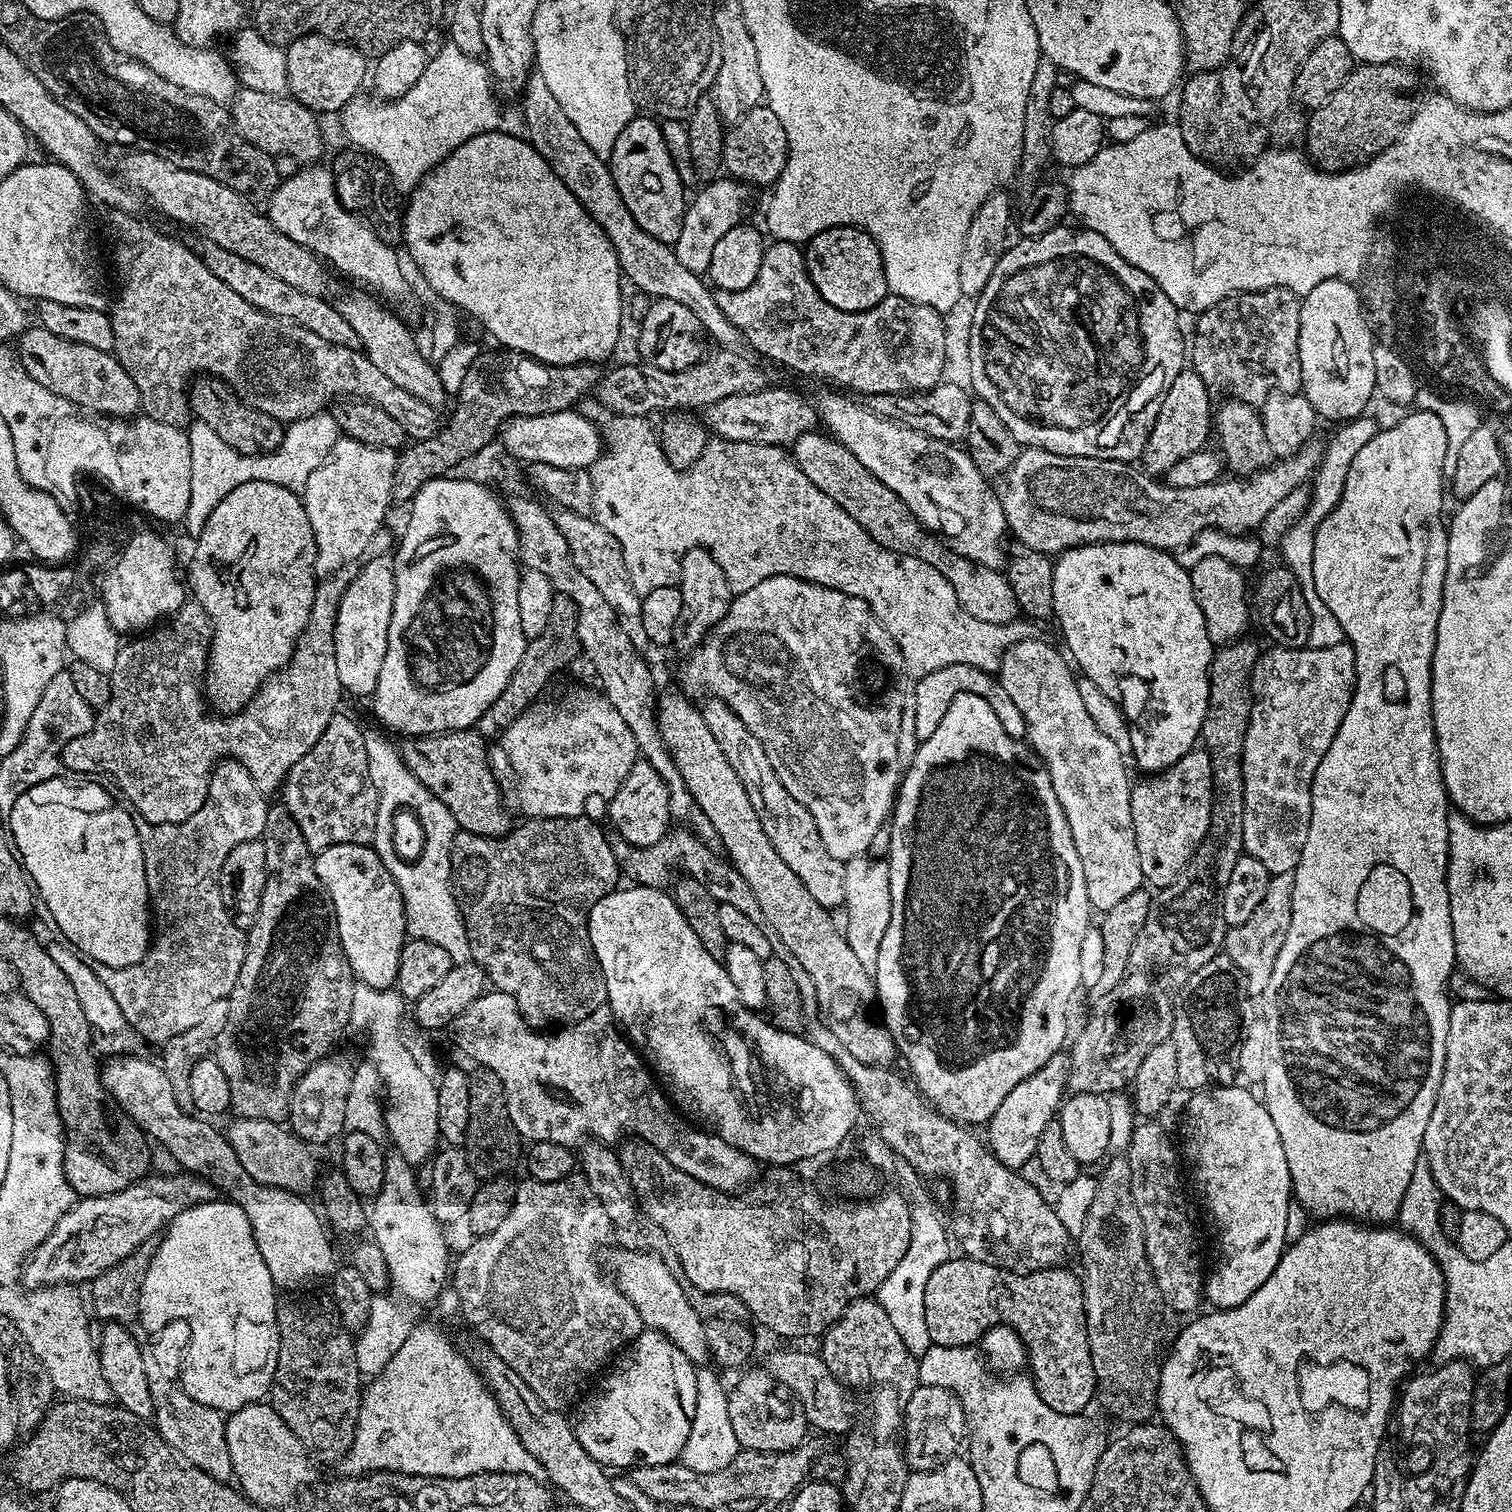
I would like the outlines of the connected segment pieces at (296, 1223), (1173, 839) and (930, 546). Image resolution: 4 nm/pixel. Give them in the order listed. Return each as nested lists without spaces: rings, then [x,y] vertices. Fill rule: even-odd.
[[[140,1056],[116,1058],[103,1065],[101,1080],[109,1097],[144,1131],[149,1141],[157,1140],[184,1167],[181,1169],[185,1173],[209,1180],[219,1191],[221,1188],[224,1191],[221,1193],[250,1218],[258,1254],[262,1254],[262,1262],[266,1262],[266,1270],[270,1270],[277,1289],[292,1294],[312,1290],[315,1284],[323,1280],[325,1283],[335,1274],[336,1248],[321,1213],[317,1209],[315,1212],[301,1193],[259,1184],[250,1178],[250,1174],[242,1170],[242,1162],[238,1162],[238,1154],[234,1154],[227,1135],[212,1125],[215,1123],[197,1119],[180,1107],[174,1098],[174,1086],[170,1086],[170,1078],[166,1078],[159,1063],[151,1064]]]
[[[1193,750],[1185,754],[1178,762],[1167,765],[1163,770],[1149,775],[1144,780],[1132,784],[1130,810],[1132,811],[1132,829],[1136,835],[1138,862],[1142,862],[1142,874],[1153,889],[1170,886],[1178,874],[1190,862],[1196,848],[1208,833],[1212,821],[1212,767],[1207,751]]]
[[[813,430],[802,434],[791,445],[790,455],[802,474],[806,474],[806,478],[810,478],[810,482],[814,482],[822,494],[834,498],[834,502],[838,502],[838,506],[842,506],[842,510],[846,510],[846,514],[850,514],[850,518],[854,518],[854,522],[858,522],[858,526],[862,526],[862,530],[866,530],[874,542],[899,556],[913,556],[934,566],[934,570],[938,570],[938,574],[942,574],[942,578],[954,586],[954,594],[966,614],[995,624],[1011,624],[1017,619],[1014,590],[1010,590],[1008,577],[1003,571],[959,556],[941,537],[927,528],[921,528],[914,514],[910,514],[908,507],[901,502],[898,494],[894,494],[894,490],[890,490],[890,486],[878,482],[878,478],[874,478],[874,474],[870,474],[870,470],[866,470],[866,466],[862,466],[862,462],[858,462],[850,450],[846,450],[846,446],[839,444],[831,435],[822,436],[819,432]]]

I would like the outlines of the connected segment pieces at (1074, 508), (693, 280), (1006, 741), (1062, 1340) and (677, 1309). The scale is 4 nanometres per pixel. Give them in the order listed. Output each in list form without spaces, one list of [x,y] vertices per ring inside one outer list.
[[[1313,438],[1308,440],[1300,447],[1292,456],[1285,456],[1277,459],[1269,468],[1263,468],[1260,472],[1255,472],[1253,476],[1247,478],[1224,478],[1215,484],[1207,484],[1206,486],[1190,486],[1189,488],[1171,488],[1166,482],[1153,478],[1147,472],[1139,467],[1133,466],[1131,463],[1123,460],[1107,460],[1106,458],[1078,458],[1077,456],[1067,456],[1066,454],[1054,454],[1050,450],[1042,450],[1041,448],[1025,447],[1021,451],[1020,456],[1014,462],[1014,466],[1003,477],[1002,483],[1005,484],[1004,489],[999,489],[1000,505],[1004,508],[1004,517],[1008,520],[1008,532],[1016,535],[1015,539],[1020,542],[1026,542],[1030,550],[1035,552],[1046,552],[1049,554],[1059,554],[1068,552],[1072,548],[1077,548],[1083,544],[1113,544],[1114,542],[1142,542],[1146,546],[1154,546],[1155,548],[1163,548],[1165,550],[1179,550],[1189,547],[1195,541],[1201,532],[1207,531],[1208,528],[1219,528],[1221,532],[1229,534],[1241,534],[1240,532],[1248,532],[1259,529],[1260,524],[1266,518],[1266,514],[1270,514],[1270,510],[1274,510],[1274,506],[1278,506],[1278,502],[1282,502],[1282,498],[1286,498],[1286,494],[1290,494],[1290,490],[1301,487],[1305,483],[1304,479],[1311,477],[1313,473],[1321,466],[1324,458],[1325,445],[1319,444],[1319,439]]]
[[[534,70],[529,73],[523,95],[527,143],[532,145],[535,152],[542,154],[542,158],[546,158],[550,170],[554,170],[554,174],[566,182],[566,190],[570,190],[570,194],[582,202],[586,214],[590,214],[590,218],[602,226],[606,238],[610,238],[610,246],[614,246],[614,254],[618,254],[623,279],[627,283],[629,280],[637,293],[686,306],[686,310],[698,318],[705,333],[717,340],[720,348],[739,349],[742,344],[740,331],[726,318],[726,314],[722,314],[722,310],[718,310],[713,289],[706,283],[705,277],[701,273],[686,270],[686,266],[678,262],[673,245],[658,242],[654,234],[646,234],[646,230],[634,222],[634,214],[630,214],[626,202],[622,202],[622,194],[618,194],[618,186],[614,186],[611,167],[598,158],[598,154],[594,154],[586,142],[582,142],[570,118],[566,118],[566,110],[562,110],[558,98],[550,94],[550,88],[540,72]]]
[[[958,694],[958,698],[954,698],[954,702],[950,702],[950,707],[946,709],[946,715],[943,716],[942,722],[938,722],[938,726],[934,730],[934,734],[930,734],[930,738],[919,741],[916,749],[916,758],[911,764],[907,765],[906,775],[901,779],[900,789],[896,792],[896,802],[892,805],[892,815],[890,817],[890,829],[892,833],[888,836],[888,844],[892,847],[892,856],[890,855],[890,867],[892,870],[892,889],[890,890],[890,926],[886,926],[886,934],[882,938],[882,947],[878,950],[878,966],[874,973],[876,981],[876,995],[878,997],[879,1011],[884,1011],[882,1015],[882,1023],[888,1029],[888,1033],[892,1035],[897,1049],[908,1059],[908,1068],[912,1071],[911,1079],[914,1081],[915,1087],[918,1089],[925,1101],[930,1102],[931,1107],[941,1116],[945,1116],[947,1120],[955,1120],[957,1124],[965,1126],[987,1125],[989,1118],[998,1110],[998,1106],[1002,1106],[1002,1101],[1006,1098],[1006,1094],[1010,1094],[1010,1090],[1014,1090],[1014,1086],[1018,1086],[1018,1082],[1022,1082],[1026,1078],[1030,1078],[1030,1074],[1034,1074],[1038,1070],[1042,1070],[1042,1066],[1046,1066],[1046,1062],[1050,1062],[1050,1058],[1057,1055],[1061,1051],[1060,1048],[1069,1039],[1068,1036],[1068,999],[1081,991],[1081,943],[1085,937],[1086,930],[1090,926],[1088,920],[1088,912],[1090,913],[1090,905],[1088,903],[1088,895],[1086,894],[1086,878],[1082,874],[1082,862],[1078,858],[1078,850],[1074,850],[1074,838],[1070,834],[1070,826],[1066,822],[1066,814],[1062,810],[1062,806],[1058,802],[1058,794],[1054,794],[1054,786],[1050,782],[1050,774],[1046,770],[1046,766],[1042,762],[1042,758],[1033,752],[1031,747],[1021,737],[1006,734],[1006,730],[1002,730],[1002,722],[998,722],[998,714],[994,714],[994,710],[990,706],[990,702],[986,702],[986,698],[978,698],[978,694]]]
[[[949,1258],[946,1262],[942,1262],[942,1266],[938,1266],[938,1270],[934,1270],[934,1274],[930,1274],[930,1282],[926,1282],[926,1294],[924,1295],[924,1301],[926,1302],[926,1326],[930,1329],[932,1343],[938,1346],[950,1346],[951,1348],[972,1346],[981,1339],[989,1328],[1008,1325],[1022,1338],[1024,1349],[1028,1352],[1027,1367],[1030,1369],[1032,1382],[1036,1385],[1042,1402],[1046,1402],[1046,1406],[1050,1406],[1050,1410],[1054,1410],[1063,1416],[1081,1415],[1081,1413],[1085,1411],[1083,1408],[1086,1407],[1091,1400],[1094,1400],[1096,1396],[1094,1362],[1090,1362],[1090,1342],[1088,1341],[1088,1327],[1086,1326],[1086,1314],[1084,1313],[1084,1285],[1081,1277],[1077,1275],[1077,1273],[1075,1276],[1075,1274],[1068,1269],[1068,1266],[1047,1268],[1046,1270],[1038,1270],[1037,1272],[1008,1272],[1005,1268],[999,1268],[986,1262],[978,1262],[977,1260],[969,1260],[967,1258],[956,1259],[957,1258]]]
[[[616,1252],[612,1256],[610,1276],[622,1294],[634,1302],[634,1310],[638,1310],[645,1329],[666,1334],[666,1338],[670,1338],[670,1342],[674,1342],[674,1346],[686,1354],[686,1358],[700,1366],[709,1359],[704,1320],[688,1301],[688,1292],[681,1277],[674,1271],[673,1265],[669,1264],[652,1252]]]

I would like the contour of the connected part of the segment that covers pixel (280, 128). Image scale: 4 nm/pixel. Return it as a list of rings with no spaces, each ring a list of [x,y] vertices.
[[[241,87],[230,105],[230,115],[240,137],[273,158],[289,156],[301,165],[312,166],[324,152],[324,136],[316,121],[319,120],[317,113],[291,98]]]

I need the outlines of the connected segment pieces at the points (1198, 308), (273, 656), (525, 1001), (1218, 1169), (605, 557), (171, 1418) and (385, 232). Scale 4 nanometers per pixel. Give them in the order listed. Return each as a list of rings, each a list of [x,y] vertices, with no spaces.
[[[1176,122],[1144,128],[1137,136],[1130,137],[1125,144],[1111,144],[1101,148],[1098,155],[1081,168],[1073,168],[1067,173],[1066,187],[1071,215],[1073,217],[1076,215],[1080,219],[1077,221],[1083,227],[1102,234],[1102,238],[1106,238],[1106,242],[1110,242],[1110,246],[1114,246],[1114,250],[1118,250],[1118,254],[1122,254],[1122,258],[1130,262],[1130,266],[1138,266],[1142,274],[1150,274],[1150,278],[1154,278],[1154,282],[1162,286],[1162,294],[1166,294],[1166,298],[1170,298],[1170,302],[1174,302],[1174,306],[1184,314],[1204,312],[1210,306],[1222,302],[1224,296],[1235,296],[1238,292],[1285,288],[1301,298],[1307,296],[1310,290],[1314,290],[1314,286],[1318,286],[1318,282],[1323,281],[1320,276],[1325,280],[1336,280],[1336,272],[1342,272],[1344,268],[1350,266],[1350,238],[1356,238],[1352,236],[1352,232],[1370,230],[1368,226],[1372,218],[1376,221],[1376,216],[1380,215],[1384,208],[1388,208],[1388,188],[1380,188],[1380,184],[1384,184],[1384,176],[1364,176],[1364,168],[1345,176],[1317,175],[1312,160],[1300,150],[1291,148],[1265,150],[1243,170],[1235,174],[1225,174],[1221,169],[1207,164],[1205,160],[1199,160],[1188,149],[1186,138],[1182,138],[1182,130]]]
[[[245,482],[235,490],[230,490],[218,506],[214,506],[214,514],[206,518],[206,526],[202,526],[202,534],[195,537],[196,549],[192,552],[192,561],[188,564],[188,576],[186,572],[186,584],[194,595],[195,603],[206,610],[206,614],[212,620],[212,644],[208,647],[208,663],[204,673],[204,694],[207,703],[213,704],[215,711],[220,714],[241,712],[252,701],[254,694],[269,678],[276,675],[281,668],[290,662],[290,658],[296,649],[298,638],[310,618],[310,610],[314,606],[314,594],[318,583],[316,570],[316,543],[314,542],[314,530],[310,526],[310,518],[306,518],[303,499],[297,493],[286,490],[286,486],[278,486],[274,482]]]
[[[587,815],[571,816],[570,818],[535,818],[524,822],[521,828],[513,827],[507,836],[479,836],[473,832],[457,831],[452,843],[452,875],[456,883],[456,902],[466,926],[466,938],[470,938],[470,950],[467,955],[471,963],[476,964],[486,973],[491,987],[498,992],[510,994],[522,1014],[522,1018],[533,1030],[548,1030],[553,1026],[567,1026],[578,1024],[582,1020],[595,1017],[599,1008],[603,1009],[608,1002],[606,982],[602,978],[602,970],[598,966],[596,956],[592,953],[592,943],[588,937],[588,912],[598,901],[611,892],[617,891],[622,880],[622,868],[612,851],[609,837],[604,837],[604,832],[588,820]]]
[[[1233,1082],[1223,1086],[1213,1086],[1207,1090],[1200,1090],[1195,1093],[1196,1096],[1188,1104],[1188,1117],[1184,1120],[1184,1136],[1188,1139],[1188,1160],[1192,1163],[1192,1168],[1196,1171],[1196,1184],[1200,1187],[1200,1196],[1204,1199],[1204,1208],[1208,1211],[1208,1216],[1212,1219],[1212,1224],[1216,1227],[1216,1240],[1220,1243],[1220,1257],[1216,1260],[1216,1265],[1211,1265],[1204,1282],[1204,1300],[1212,1303],[1213,1309],[1233,1308],[1242,1306],[1270,1274],[1274,1274],[1274,1266],[1282,1258],[1285,1250],[1284,1239],[1286,1238],[1286,1218],[1288,1217],[1288,1205],[1293,1203],[1292,1179],[1290,1178],[1290,1166],[1286,1162],[1286,1150],[1282,1150],[1282,1138],[1278,1138],[1278,1130],[1274,1130],[1274,1118],[1270,1118],[1268,1107],[1265,1106],[1263,1099],[1256,1096],[1247,1087],[1239,1088],[1239,1083]]]
[[[556,508],[552,512],[552,517],[558,530],[562,530],[562,538],[566,538],[566,546],[570,546],[570,554],[578,570],[582,570],[582,574],[586,574],[586,578],[594,582],[598,594],[602,594],[602,598],[610,602],[610,610],[614,610],[618,618],[618,626],[622,626],[622,634],[630,638],[630,642],[636,649],[647,649],[649,642],[646,638],[646,629],[642,627],[642,598],[630,582],[630,574],[626,570],[622,550],[614,534],[610,534],[610,530],[602,527],[592,516],[574,514],[565,508]]]
[[[152,1366],[148,1370],[150,1382],[150,1402],[154,1427],[168,1445],[178,1454],[183,1454],[195,1468],[210,1470],[214,1478],[225,1482],[233,1479],[230,1466],[230,1450],[226,1446],[224,1433],[225,1417],[210,1406],[202,1406],[202,1402],[194,1402],[190,1394],[180,1387],[176,1380],[166,1378],[162,1370]]]
[[[345,147],[345,152],[340,152],[330,163],[332,181],[336,187],[336,197],[340,205],[348,212],[359,216],[369,228],[382,238],[382,242],[396,246],[404,238],[404,217],[402,204],[396,201],[398,189],[390,182],[388,171],[379,160],[360,151],[359,148]]]

